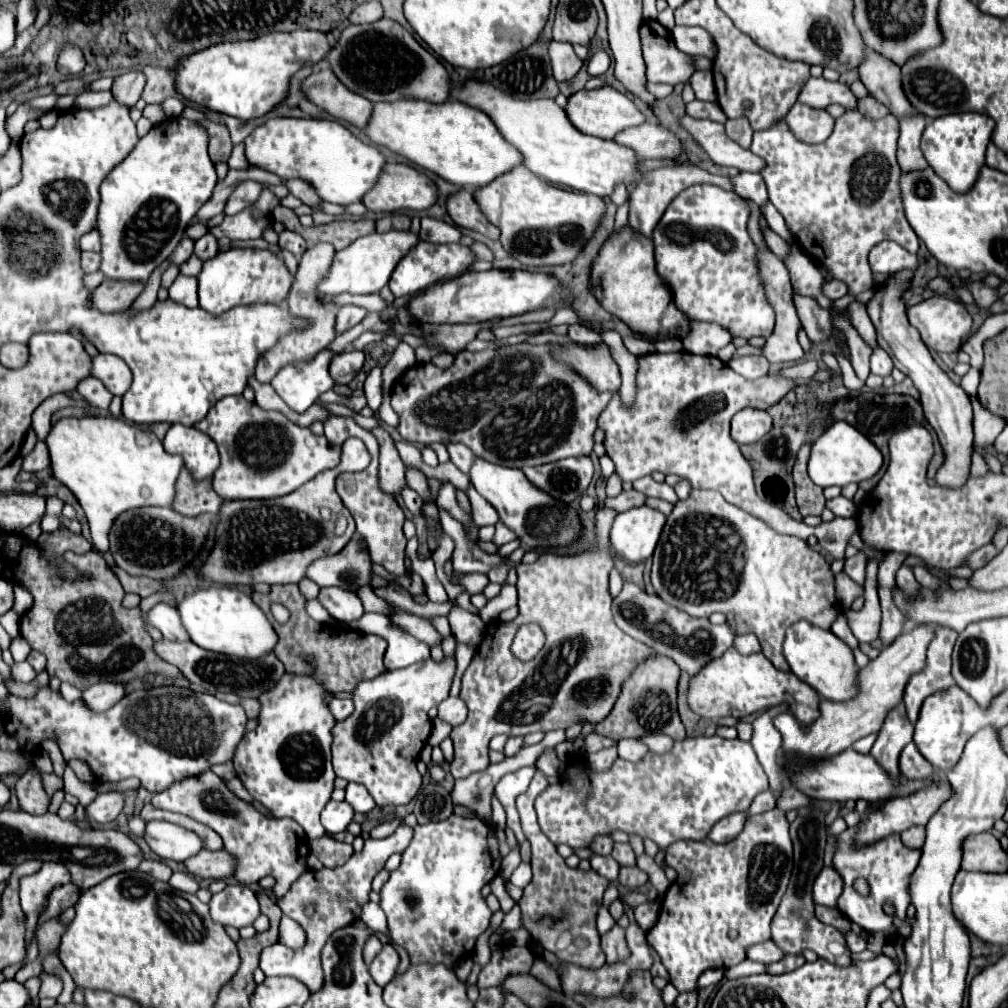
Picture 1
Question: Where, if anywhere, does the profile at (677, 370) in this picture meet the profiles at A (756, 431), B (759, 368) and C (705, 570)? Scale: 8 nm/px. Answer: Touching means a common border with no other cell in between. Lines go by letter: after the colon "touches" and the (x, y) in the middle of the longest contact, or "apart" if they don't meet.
A: touches (733, 416)
B: touches (744, 377)
C: touches (750, 513)

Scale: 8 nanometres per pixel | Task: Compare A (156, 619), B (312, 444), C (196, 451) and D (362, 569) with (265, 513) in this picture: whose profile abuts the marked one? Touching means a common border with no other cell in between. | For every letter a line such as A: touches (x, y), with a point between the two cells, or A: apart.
A: apart
B: touches (279, 496)
C: apart
D: touches (329, 555)

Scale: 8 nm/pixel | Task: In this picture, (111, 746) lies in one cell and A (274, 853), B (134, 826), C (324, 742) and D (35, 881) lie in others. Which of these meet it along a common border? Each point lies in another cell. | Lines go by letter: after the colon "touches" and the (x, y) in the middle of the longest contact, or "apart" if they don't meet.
A: touches (179, 780)
B: apart
C: touches (236, 746)
D: apart

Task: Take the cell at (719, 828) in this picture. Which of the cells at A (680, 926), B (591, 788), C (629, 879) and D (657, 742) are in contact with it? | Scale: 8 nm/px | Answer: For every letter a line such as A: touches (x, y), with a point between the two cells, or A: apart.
A: touches (730, 839)
B: touches (721, 818)
C: apart
D: apart

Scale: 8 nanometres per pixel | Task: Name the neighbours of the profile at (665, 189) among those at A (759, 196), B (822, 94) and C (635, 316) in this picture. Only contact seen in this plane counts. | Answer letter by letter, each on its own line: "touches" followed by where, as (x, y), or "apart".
A: touches (731, 184)
B: apart
C: touches (639, 232)

